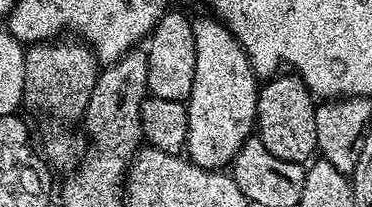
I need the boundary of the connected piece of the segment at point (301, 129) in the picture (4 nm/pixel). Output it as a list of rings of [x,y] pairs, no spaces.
[[[298,78],[279,79],[268,79],[260,87],[255,107],[257,138],[271,154],[277,154],[277,158],[285,158],[285,162],[303,164],[316,155],[319,147],[317,122],[315,121],[317,104],[313,99],[311,89],[302,80]]]

